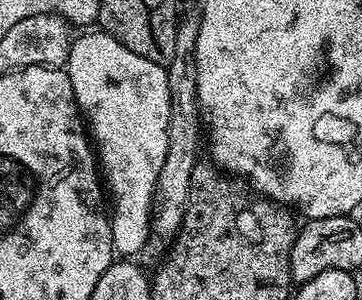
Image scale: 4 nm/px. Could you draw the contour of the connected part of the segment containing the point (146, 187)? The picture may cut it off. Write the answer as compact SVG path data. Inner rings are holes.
M86 32L86 36L78 35L69 48L69 81L95 145L99 172L111 201L109 225L114 253L133 258L151 238L153 195L163 158L167 158L167 118L171 114L167 74L162 65L127 50L108 32Z

